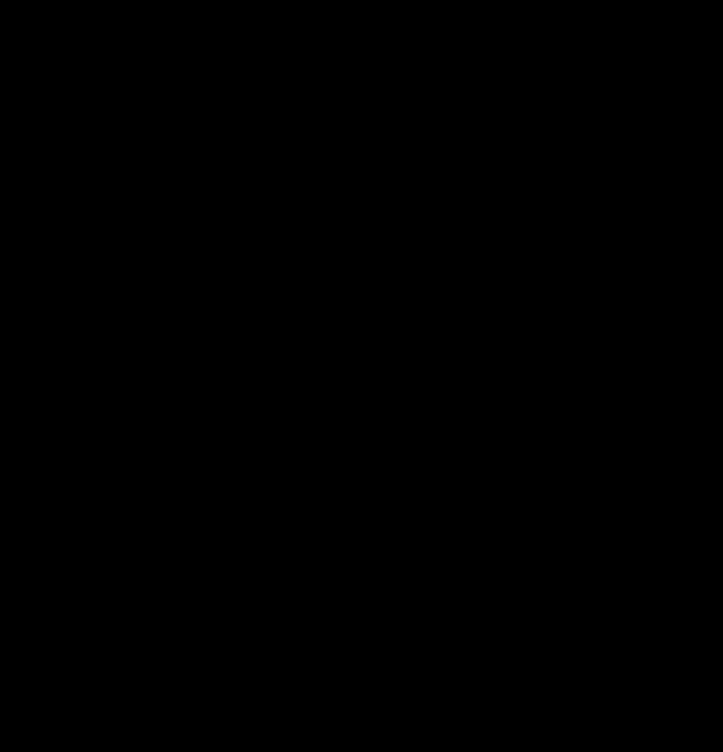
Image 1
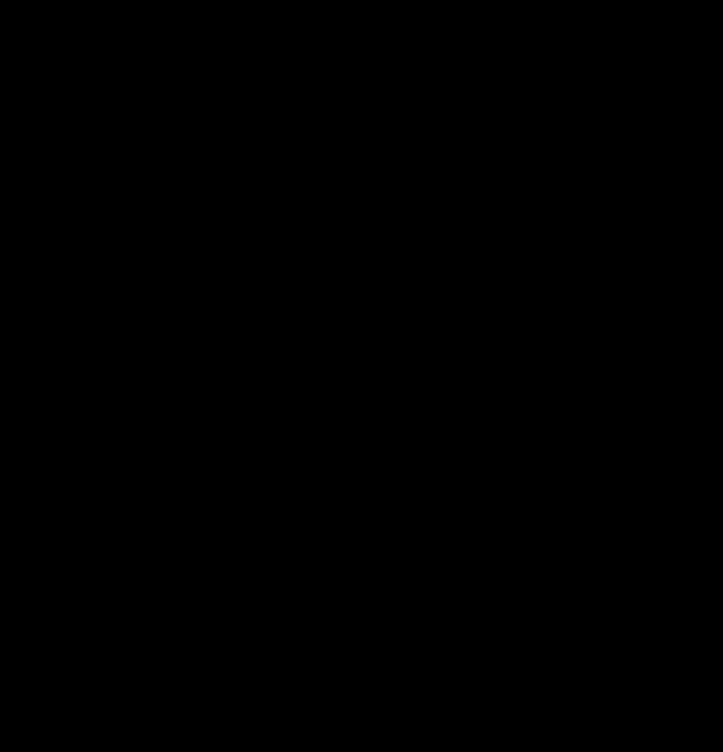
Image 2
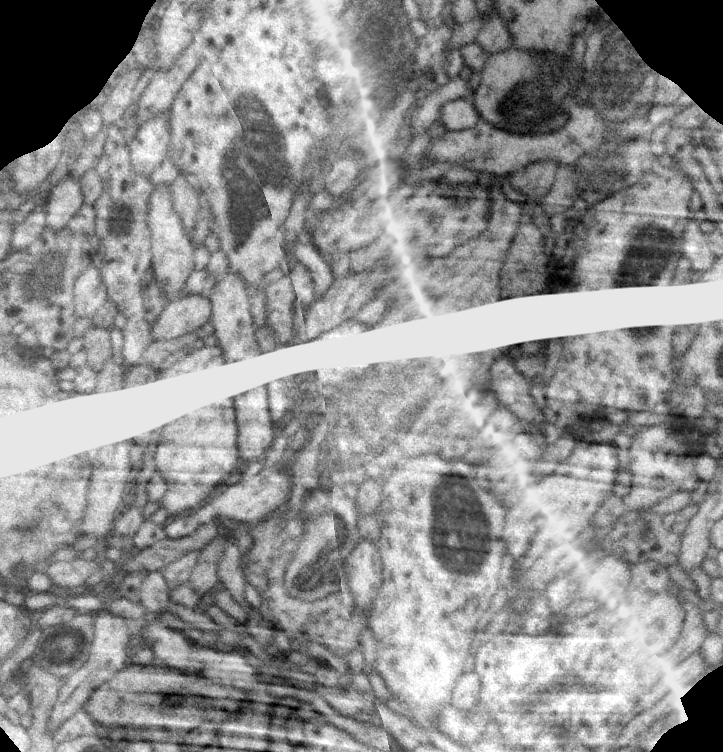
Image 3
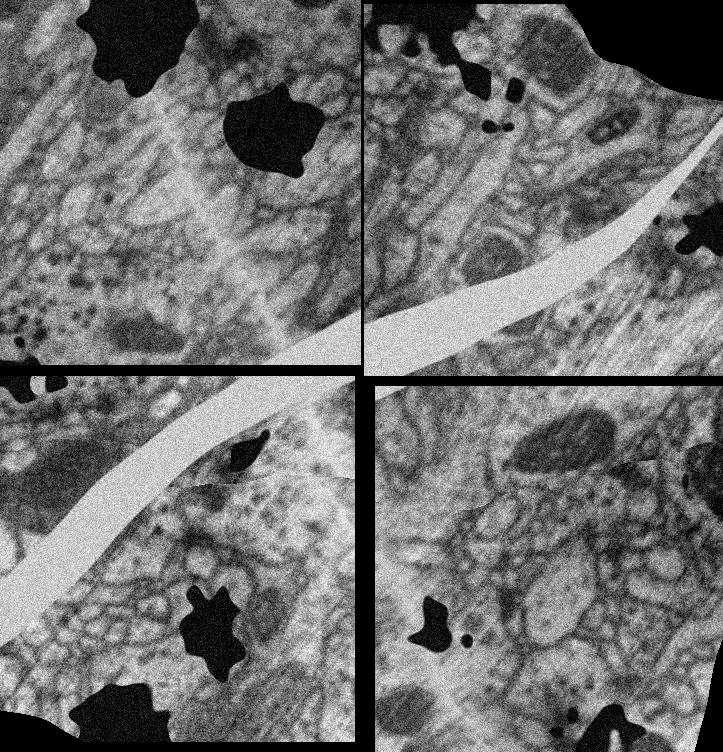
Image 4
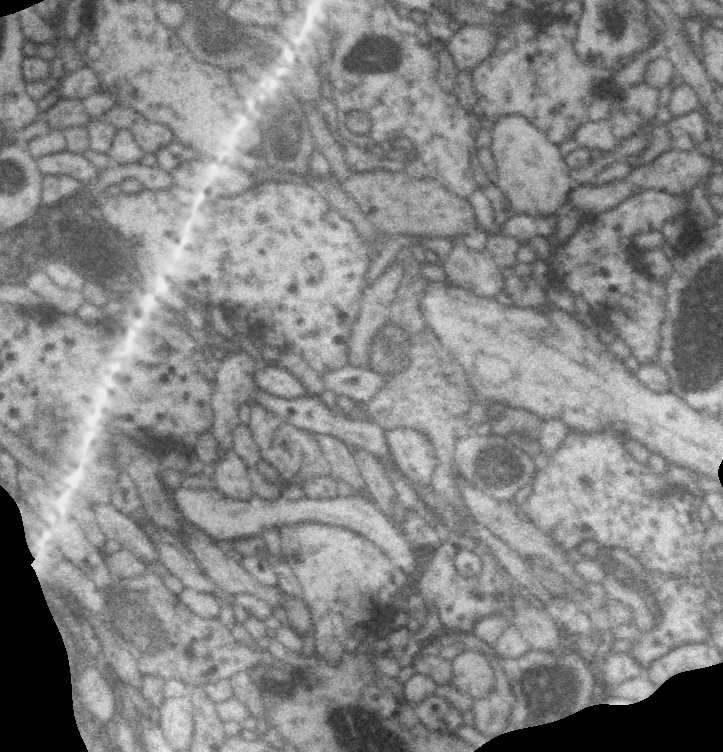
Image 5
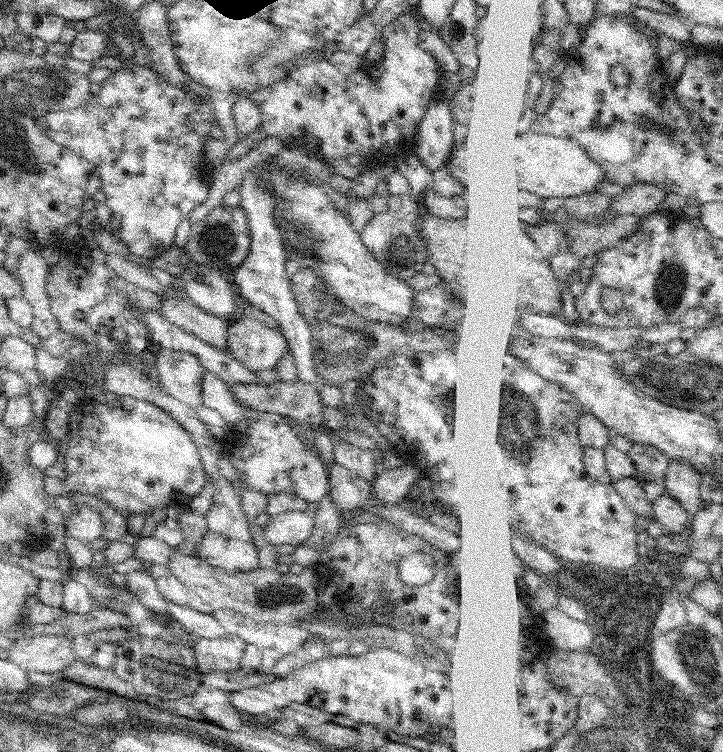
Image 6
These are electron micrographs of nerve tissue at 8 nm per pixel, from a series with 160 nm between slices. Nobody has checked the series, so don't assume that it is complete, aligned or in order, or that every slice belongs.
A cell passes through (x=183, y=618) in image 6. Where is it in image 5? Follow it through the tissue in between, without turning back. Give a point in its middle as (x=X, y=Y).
(x=131, y=536)

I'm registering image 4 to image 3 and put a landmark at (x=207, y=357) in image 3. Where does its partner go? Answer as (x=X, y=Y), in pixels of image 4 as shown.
(x=265, y=207)

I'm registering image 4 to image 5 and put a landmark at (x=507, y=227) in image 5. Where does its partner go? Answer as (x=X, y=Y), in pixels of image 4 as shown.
(x=529, y=556)

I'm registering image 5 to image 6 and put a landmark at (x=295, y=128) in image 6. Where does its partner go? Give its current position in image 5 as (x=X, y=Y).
(x=618, y=342)

